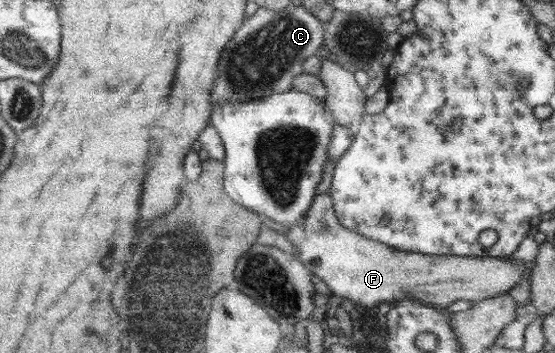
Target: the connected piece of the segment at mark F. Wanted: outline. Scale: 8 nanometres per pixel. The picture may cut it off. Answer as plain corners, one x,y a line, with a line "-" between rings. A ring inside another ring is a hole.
330,194
318,195
314,201
313,207
308,213
308,216
305,218
305,222
297,223
291,225
289,228
289,240
297,246
301,260
304,261
304,264
308,266
312,272
320,277
328,286
332,289
333,296
338,300
343,300
349,298
355,304
361,305
364,308
371,309
375,307
380,302
389,302
395,300
419,300
419,302
425,302
426,304
435,305
436,307
447,308
449,305
453,304
456,300
469,300
472,302
477,302
479,300
491,298
495,295
501,295
501,293
510,292
510,289
513,288
515,283
518,283
524,275
528,275
530,279
530,272
532,272
533,262
517,262
517,260
511,260
510,257
502,258
491,258
491,256
431,256
423,255
419,253
400,251
396,248
389,246
388,244
382,243
378,240
370,239
369,237
364,237
361,233
353,231
353,229
345,228
345,225
341,224
341,219
336,212
336,202
330,196

